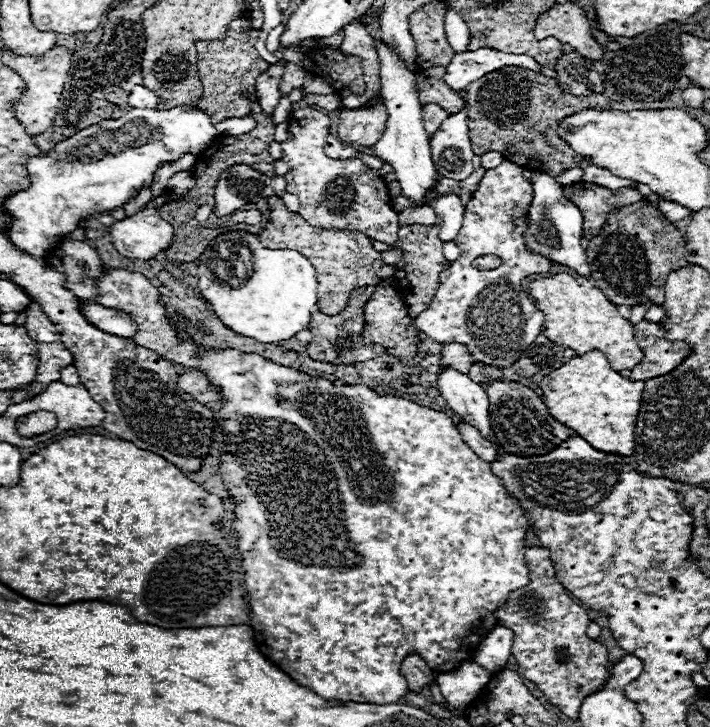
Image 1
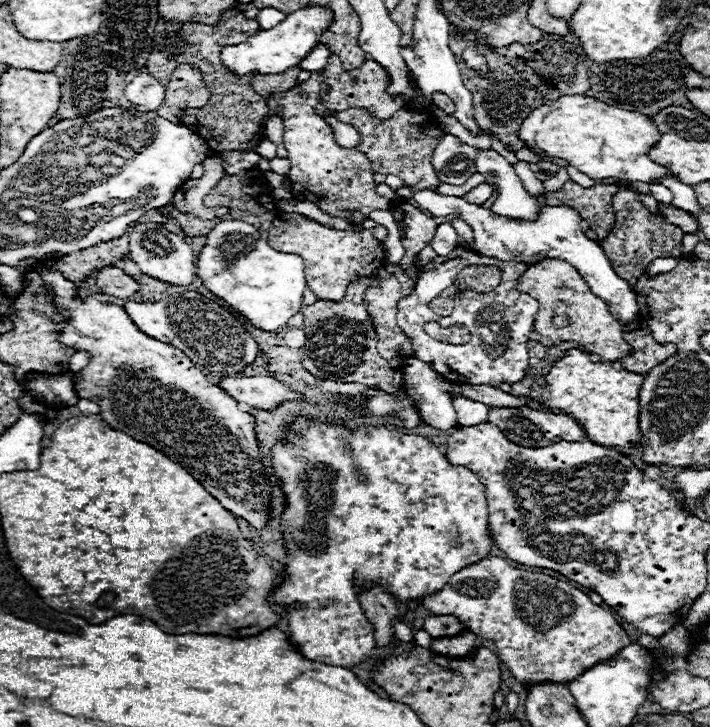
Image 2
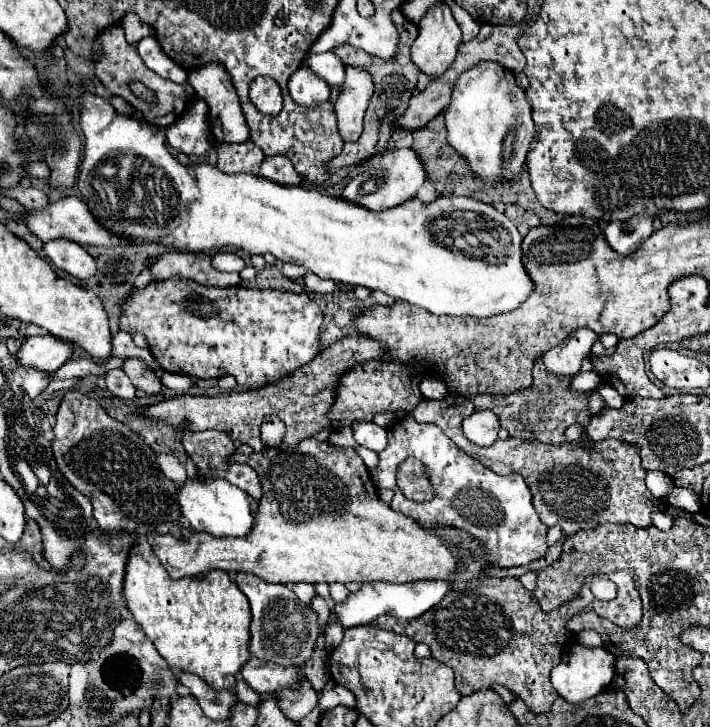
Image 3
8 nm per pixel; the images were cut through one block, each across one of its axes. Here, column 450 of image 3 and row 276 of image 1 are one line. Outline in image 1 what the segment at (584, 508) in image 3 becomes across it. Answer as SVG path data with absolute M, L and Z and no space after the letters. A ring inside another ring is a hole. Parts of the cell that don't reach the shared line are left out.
M412 224L412 226L400 226L398 230L398 246L404 250L402 252L402 260L398 264L398 290L402 292L402 296L408 302L408 314L410 318L416 318L420 312L424 312L436 290L440 288L440 272L448 268L448 260L442 254L442 240L438 236L440 228L438 226L422 226L422 224Z

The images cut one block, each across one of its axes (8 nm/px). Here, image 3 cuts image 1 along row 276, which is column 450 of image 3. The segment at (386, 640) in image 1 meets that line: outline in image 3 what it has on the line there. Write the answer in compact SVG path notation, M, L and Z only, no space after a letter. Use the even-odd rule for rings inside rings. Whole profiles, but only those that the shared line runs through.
M480 62L460 74L452 90L450 106L444 110L444 120L448 144L460 152L482 182L510 182L522 176L522 166L536 130L532 108L524 90L516 84L512 70L496 62Z

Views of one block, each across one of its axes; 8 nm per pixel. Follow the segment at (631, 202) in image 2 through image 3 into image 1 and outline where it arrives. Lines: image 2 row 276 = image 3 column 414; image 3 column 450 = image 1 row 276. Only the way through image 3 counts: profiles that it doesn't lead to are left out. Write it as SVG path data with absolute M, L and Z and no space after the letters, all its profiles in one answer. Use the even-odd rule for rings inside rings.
M640 200L636 204L616 208L608 214L606 226L586 246L588 264L592 266L590 278L594 286L604 290L608 300L616 306L636 306L650 300L656 306L664 304L664 282L670 272L684 268L686 240L680 230L652 204Z

